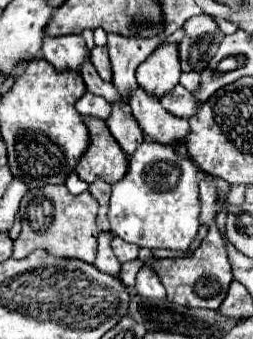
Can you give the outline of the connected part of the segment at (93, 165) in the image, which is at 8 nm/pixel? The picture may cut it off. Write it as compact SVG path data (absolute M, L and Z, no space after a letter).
M85 116L83 122L89 130L89 148L75 164L77 176L89 184L93 184L95 180L109 184L119 182L125 176L129 160L125 158L125 154L121 154L117 140L105 126L105 120Z

